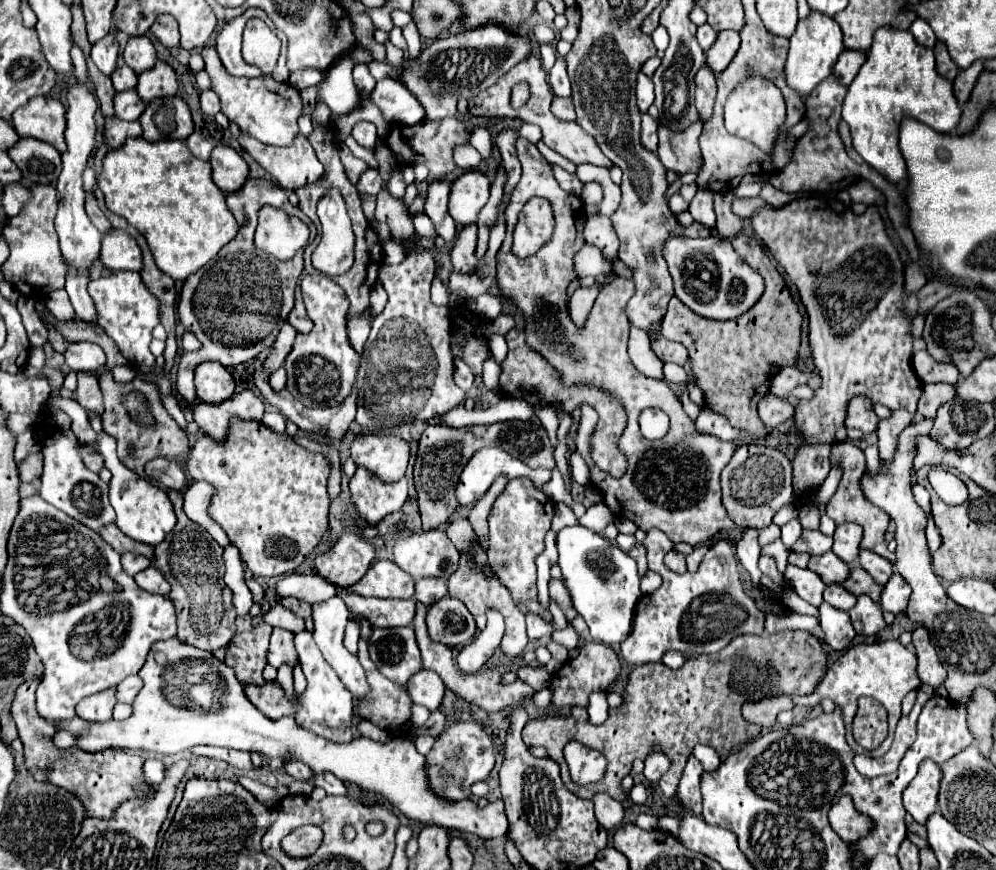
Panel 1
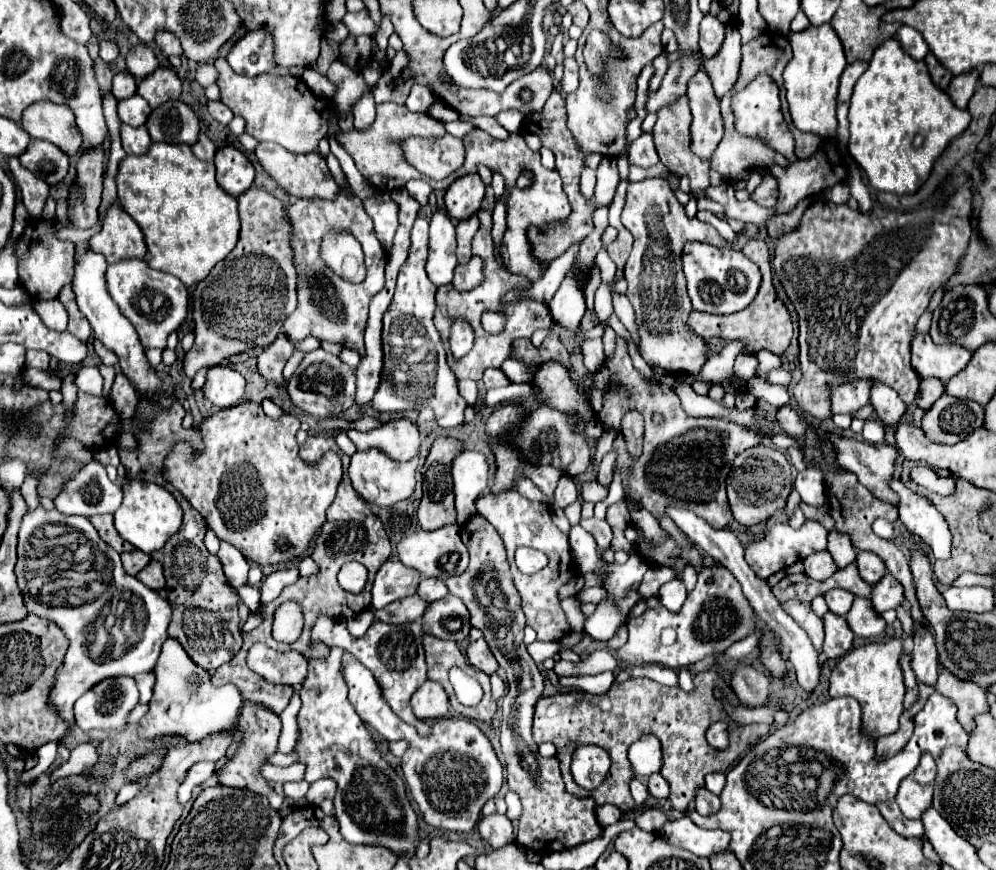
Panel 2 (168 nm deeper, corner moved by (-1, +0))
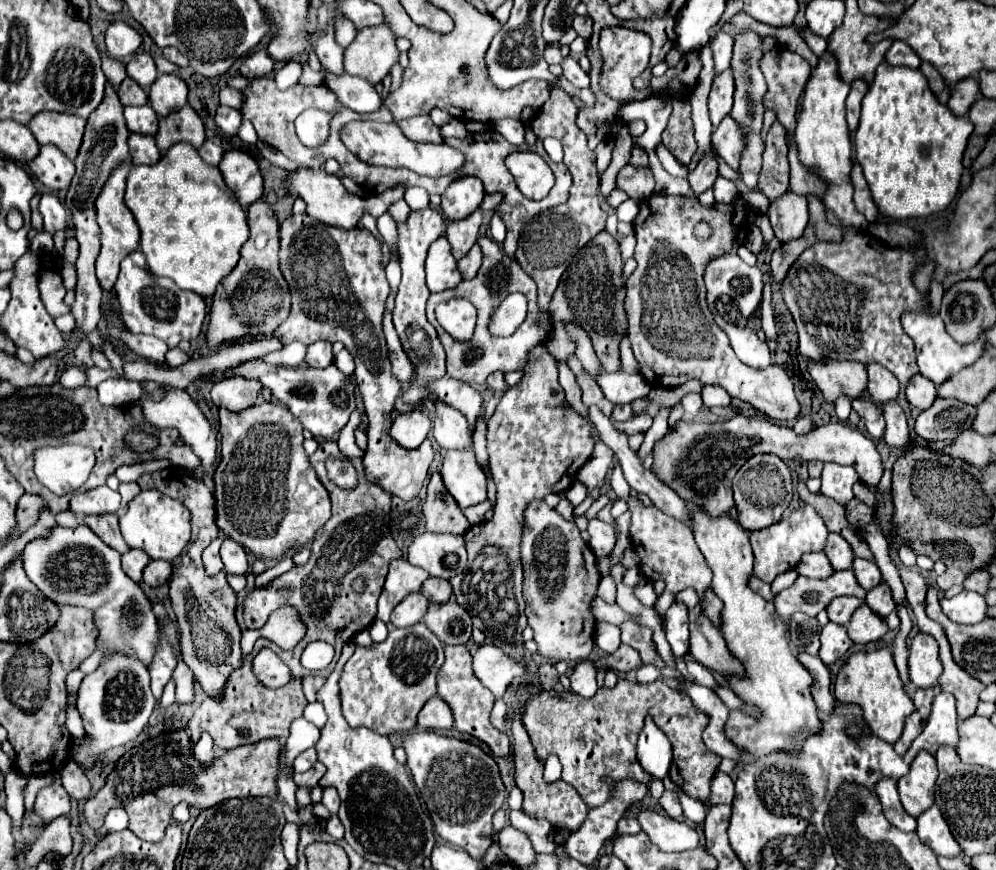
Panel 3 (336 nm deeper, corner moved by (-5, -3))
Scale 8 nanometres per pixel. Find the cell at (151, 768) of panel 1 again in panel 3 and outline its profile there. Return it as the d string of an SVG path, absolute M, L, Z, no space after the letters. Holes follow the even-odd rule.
M122 807L110 809L108 815L106 815L104 827L106 827L108 831L120 831L120 829L126 829L126 827L128 827L128 815L126 815L126 811L124 811Z

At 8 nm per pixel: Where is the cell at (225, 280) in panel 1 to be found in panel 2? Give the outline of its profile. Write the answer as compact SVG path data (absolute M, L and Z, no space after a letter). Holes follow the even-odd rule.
M250 188L238 198L238 210L240 210L240 240L236 248L218 262L206 280L202 280L194 290L194 346L190 352L186 352L184 358L184 372L188 378L194 378L194 374L202 366L216 366L222 364L224 358L232 354L246 352L256 346L268 346L278 336L284 320L294 312L296 308L296 270L292 264L292 248L290 248L290 236L292 226L288 224L286 206L260 188Z

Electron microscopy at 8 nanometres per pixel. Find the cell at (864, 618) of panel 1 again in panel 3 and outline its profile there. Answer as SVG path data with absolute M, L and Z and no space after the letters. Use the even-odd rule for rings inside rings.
M862 603L856 613L850 619L848 635L854 643L870 643L878 641L888 631L888 625L884 619L880 619L872 609L868 609L866 603Z

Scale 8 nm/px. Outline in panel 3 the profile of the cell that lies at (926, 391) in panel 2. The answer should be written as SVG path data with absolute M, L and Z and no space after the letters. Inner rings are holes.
M916 375L906 387L906 397L908 397L912 407L928 409L928 405L932 405L936 401L936 397L938 397L936 385L932 381L928 381L926 377Z

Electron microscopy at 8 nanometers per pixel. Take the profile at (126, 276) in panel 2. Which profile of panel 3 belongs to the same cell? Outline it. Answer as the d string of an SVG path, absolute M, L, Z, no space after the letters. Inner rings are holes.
M134 251L122 261L114 291L120 303L122 321L128 331L154 335L162 339L170 349L176 347L180 341L192 341L200 335L206 317L204 299L192 291L180 289L172 279L160 279L152 275L142 251Z

